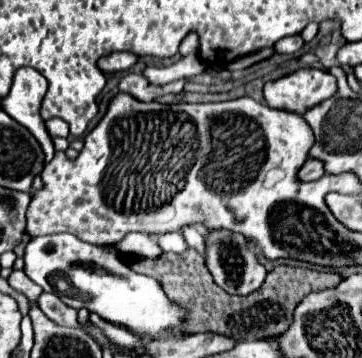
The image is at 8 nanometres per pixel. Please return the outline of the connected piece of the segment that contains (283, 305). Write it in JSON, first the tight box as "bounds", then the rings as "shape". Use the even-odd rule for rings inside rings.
{"bounds":[130,248,342,340],"shape":[[[188,248],[182,254],[166,252],[156,260],[138,260],[132,262],[130,268],[134,268],[140,274],[154,276],[164,284],[164,290],[168,292],[170,300],[176,300],[176,304],[190,310],[188,316],[188,332],[224,332],[226,336],[232,336],[234,340],[262,340],[268,336],[276,336],[292,324],[292,312],[300,300],[310,292],[320,292],[326,288],[336,286],[342,278],[338,274],[330,272],[314,272],[308,268],[290,268],[290,266],[276,266],[264,280],[262,288],[252,292],[252,296],[232,296],[224,292],[220,286],[214,284],[212,274],[208,272],[204,258],[194,250]]]}

